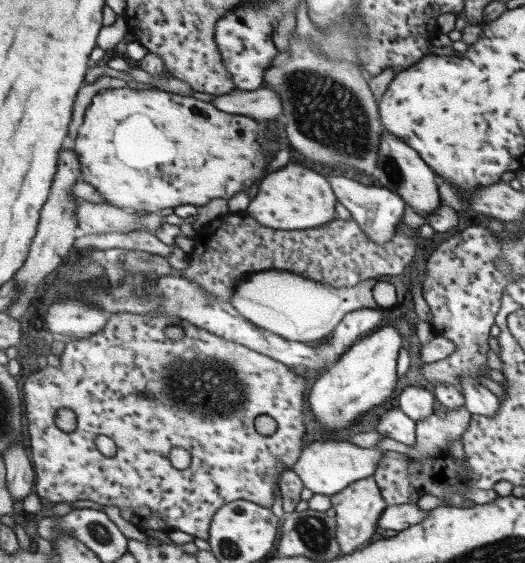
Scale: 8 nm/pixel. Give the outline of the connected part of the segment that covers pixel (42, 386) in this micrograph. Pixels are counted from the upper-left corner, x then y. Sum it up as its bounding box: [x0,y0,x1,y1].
[23,312,307,540]

